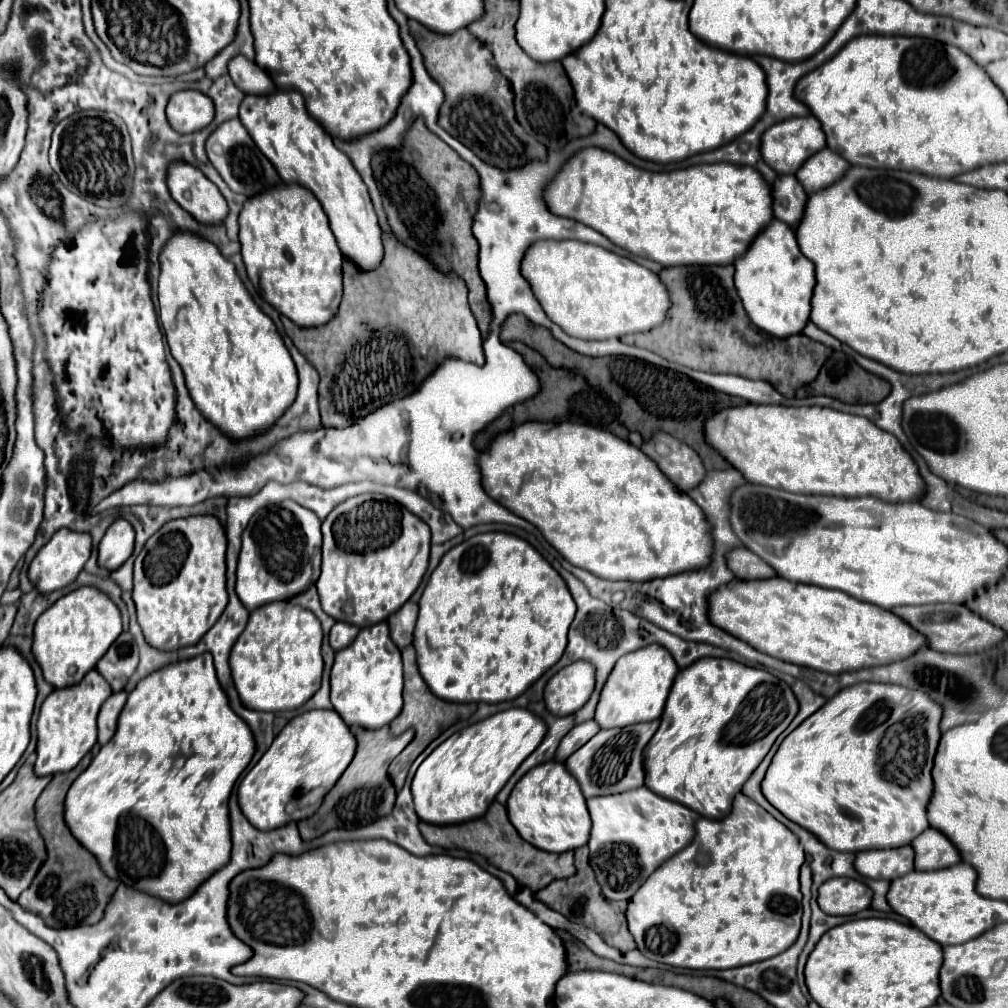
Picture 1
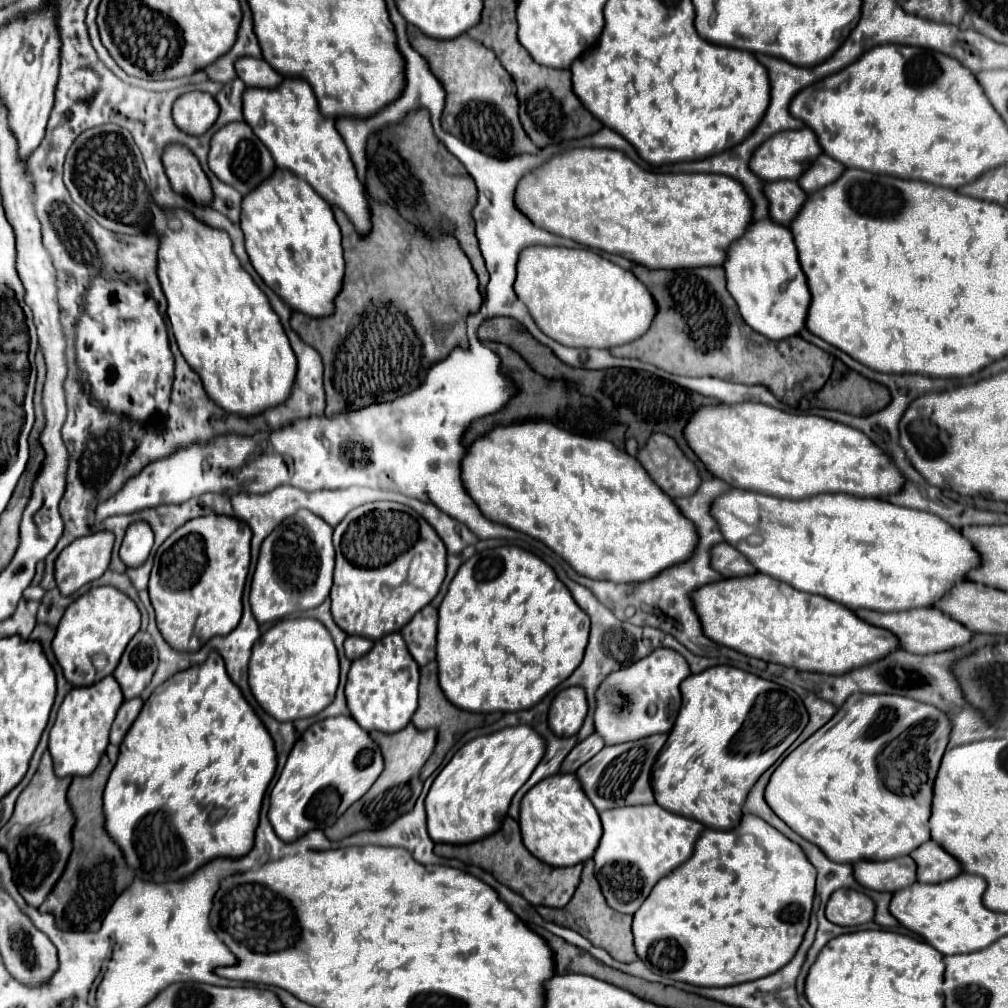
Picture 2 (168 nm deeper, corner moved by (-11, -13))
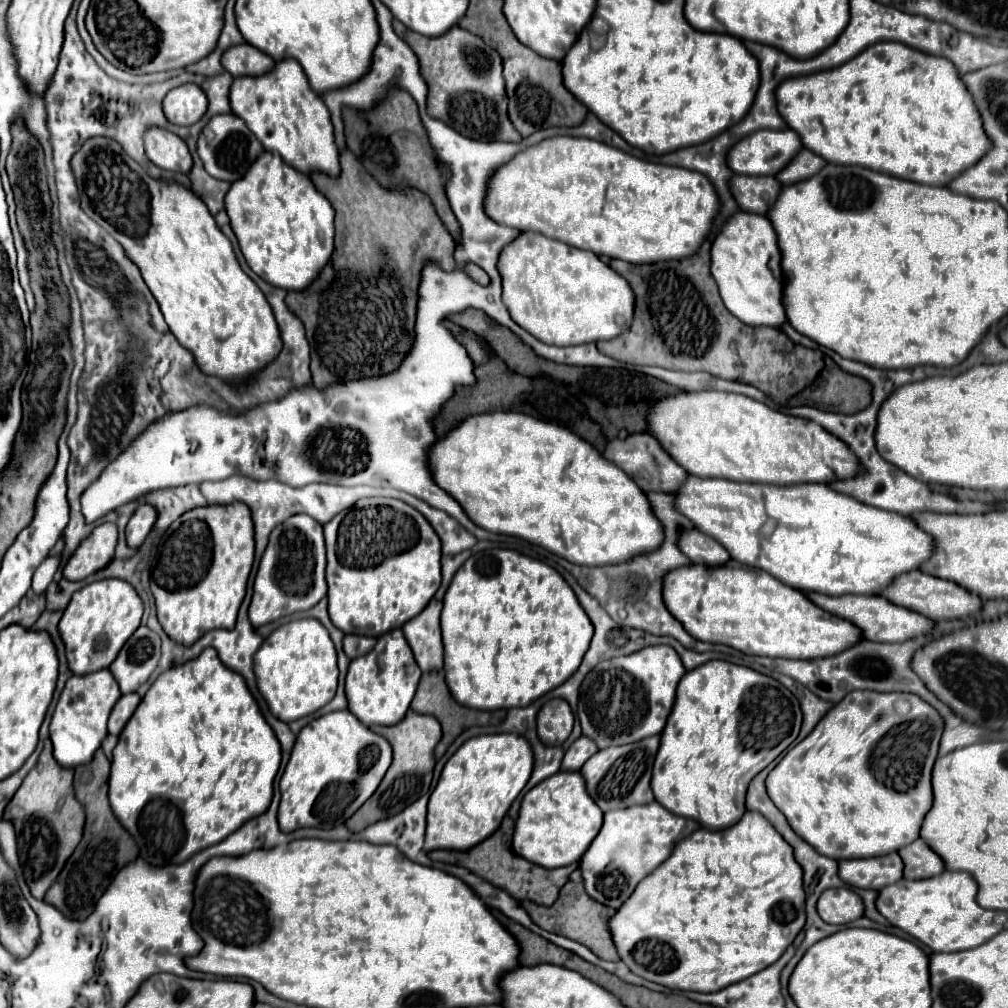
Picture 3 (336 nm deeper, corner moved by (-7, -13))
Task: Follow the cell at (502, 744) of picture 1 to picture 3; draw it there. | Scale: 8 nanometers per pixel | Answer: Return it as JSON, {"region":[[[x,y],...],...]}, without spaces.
{"region":[[[515,732],[505,734],[485,734],[469,738],[445,764],[441,778],[429,796],[427,806],[427,836],[425,836],[425,852],[431,850],[469,850],[475,844],[489,838],[501,824],[503,816],[507,814],[513,800],[519,796],[519,792],[527,784],[527,774],[531,774],[531,744],[527,738]]]}

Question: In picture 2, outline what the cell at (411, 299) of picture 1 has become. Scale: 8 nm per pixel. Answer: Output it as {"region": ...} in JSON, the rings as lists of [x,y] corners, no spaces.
{"region":[[[369,194],[367,200],[371,208],[371,230],[365,236],[353,228],[341,208],[333,206],[335,220],[343,234],[343,250],[347,262],[343,286],[335,298],[335,312],[327,318],[311,318],[301,312],[291,314],[291,328],[323,358],[327,416],[333,416],[335,412],[359,410],[375,402],[389,402],[415,390],[423,382],[431,364],[443,360],[455,346],[467,346],[465,314],[477,312],[483,300],[479,294],[477,274],[455,238],[443,236],[439,240],[429,240],[425,234],[415,230],[415,226],[405,222],[393,206],[375,202]]]}

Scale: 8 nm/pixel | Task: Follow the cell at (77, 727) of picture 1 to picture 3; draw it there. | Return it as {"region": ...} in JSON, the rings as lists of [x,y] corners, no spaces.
{"region":[[[99,670],[87,676],[71,676],[67,680],[49,726],[53,756],[63,768],[75,768],[81,764],[89,764],[93,760],[95,750],[107,736],[109,712],[113,710],[119,698],[119,686],[109,670]]]}

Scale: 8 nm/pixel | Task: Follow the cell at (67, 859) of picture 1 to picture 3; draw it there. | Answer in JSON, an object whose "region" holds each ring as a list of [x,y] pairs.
{"region":[[[101,748],[95,752],[95,758],[89,764],[75,768],[73,786],[75,786],[77,800],[85,808],[85,816],[87,816],[85,832],[83,832],[83,840],[67,860],[59,878],[45,894],[45,900],[69,920],[79,920],[79,922],[85,920],[95,910],[97,900],[105,894],[107,886],[111,884],[111,878],[123,866],[133,862],[139,854],[133,838],[125,832],[125,828],[117,822],[117,818],[109,808],[107,780],[109,780],[109,760]]]}

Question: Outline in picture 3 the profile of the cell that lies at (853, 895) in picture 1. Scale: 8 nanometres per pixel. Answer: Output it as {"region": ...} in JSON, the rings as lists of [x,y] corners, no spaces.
{"region":[[[849,888],[825,890],[817,902],[817,912],[827,924],[849,924],[863,916],[863,900]]]}

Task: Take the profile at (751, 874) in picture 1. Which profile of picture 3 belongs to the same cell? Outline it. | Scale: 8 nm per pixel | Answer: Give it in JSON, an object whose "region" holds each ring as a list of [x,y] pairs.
{"region":[[[745,812],[743,818],[735,826],[719,830],[719,832],[699,828],[699,830],[695,830],[695,834],[689,834],[687,840],[683,840],[679,846],[675,846],[671,858],[667,858],[667,862],[663,862],[663,866],[655,868],[655,872],[651,872],[635,888],[635,894],[631,894],[631,898],[623,904],[623,910],[619,910],[609,920],[609,928],[613,934],[613,942],[617,946],[617,952],[619,952],[621,960],[629,966],[631,972],[635,972],[637,976],[641,976],[645,980],[661,984],[661,986],[669,986],[675,990],[693,990],[693,992],[717,992],[725,986],[731,986],[735,982],[741,982],[741,980],[765,970],[767,966],[771,966],[773,962],[777,962],[781,958],[781,954],[795,940],[795,936],[799,934],[799,930],[803,926],[805,926],[803,870],[795,862],[791,846],[787,846],[787,842],[779,836],[779,832],[759,812]]]}

